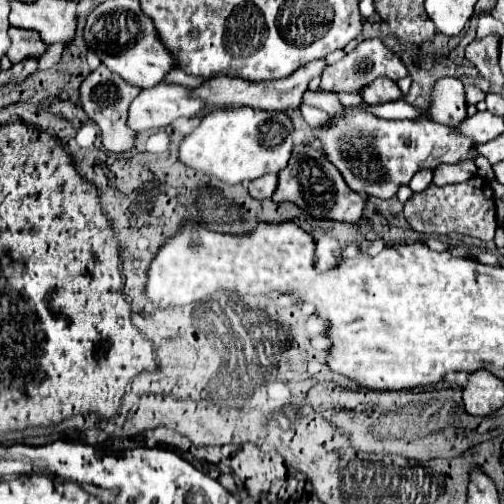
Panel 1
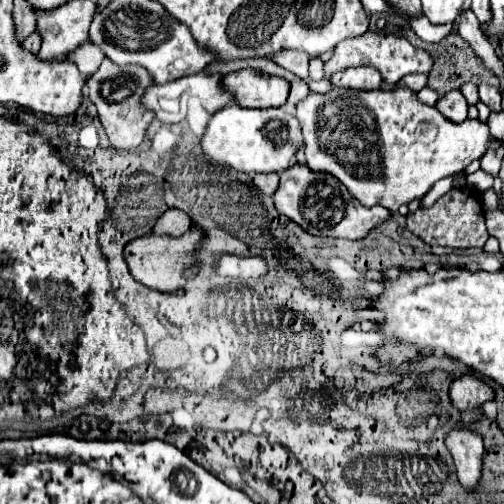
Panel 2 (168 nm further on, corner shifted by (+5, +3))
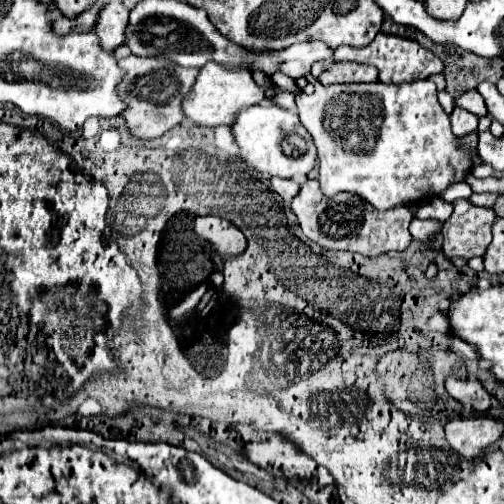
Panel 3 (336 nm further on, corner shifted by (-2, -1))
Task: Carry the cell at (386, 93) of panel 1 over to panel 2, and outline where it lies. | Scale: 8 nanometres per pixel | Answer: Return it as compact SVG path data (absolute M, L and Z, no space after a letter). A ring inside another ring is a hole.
M372 66L346 68L342 72L336 72L330 78L330 82L338 88L352 88L352 90L380 90L384 86L380 72Z

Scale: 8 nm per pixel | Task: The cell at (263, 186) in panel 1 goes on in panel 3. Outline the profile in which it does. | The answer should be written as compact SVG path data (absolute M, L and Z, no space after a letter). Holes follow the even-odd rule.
M271 178L271 186L287 202L291 202L291 198L295 198L295 194L299 192L299 184L293 180L285 180L285 178Z

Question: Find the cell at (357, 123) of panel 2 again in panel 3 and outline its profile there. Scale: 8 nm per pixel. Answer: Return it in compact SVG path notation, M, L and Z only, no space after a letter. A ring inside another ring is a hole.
M429 80L391 86L383 82L373 84L315 84L315 92L307 96L299 92L297 112L301 124L311 132L317 158L319 158L319 182L323 194L329 198L339 192L353 192L377 210L389 210L411 202L423 202L435 194L441 194L451 182L459 182L471 172L471 154L477 150L477 134L457 138L451 132L449 116L437 102L437 88Z

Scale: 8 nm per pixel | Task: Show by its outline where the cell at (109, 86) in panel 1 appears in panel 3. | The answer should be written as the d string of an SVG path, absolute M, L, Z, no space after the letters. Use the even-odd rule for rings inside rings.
M133 54L123 58L119 62L119 68L125 70L125 78L119 84L119 96L129 106L123 112L123 118L137 140L159 138L163 132L185 120L181 102L187 98L191 86L195 84L199 70L187 70L163 58L139 58Z

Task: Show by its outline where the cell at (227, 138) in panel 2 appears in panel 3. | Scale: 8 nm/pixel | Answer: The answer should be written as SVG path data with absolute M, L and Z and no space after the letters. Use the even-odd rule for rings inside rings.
M269 100L243 108L233 124L233 134L241 148L241 158L259 172L269 172L279 178L293 178L295 174L309 174L315 166L317 150L311 134L301 126L299 116Z

